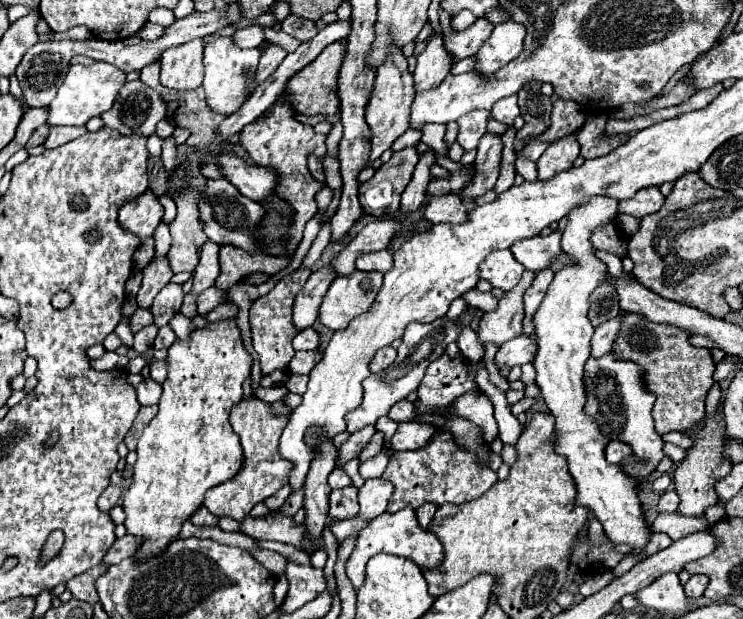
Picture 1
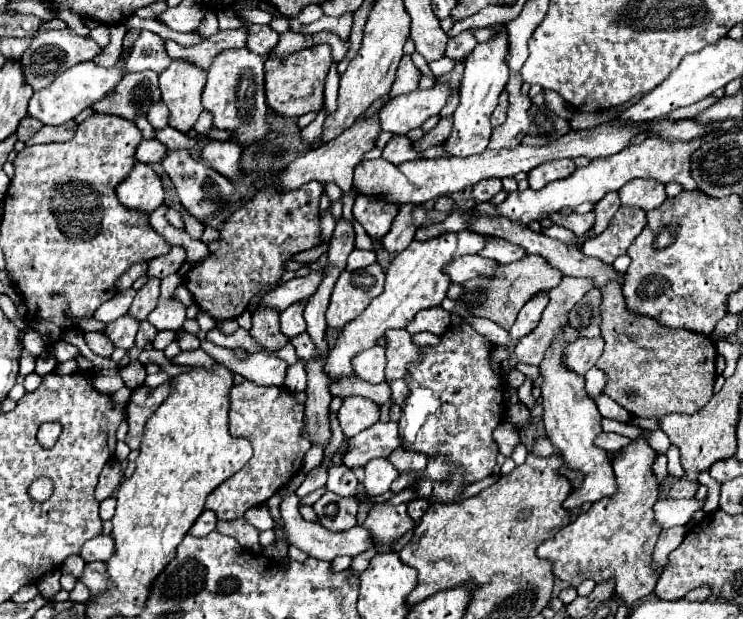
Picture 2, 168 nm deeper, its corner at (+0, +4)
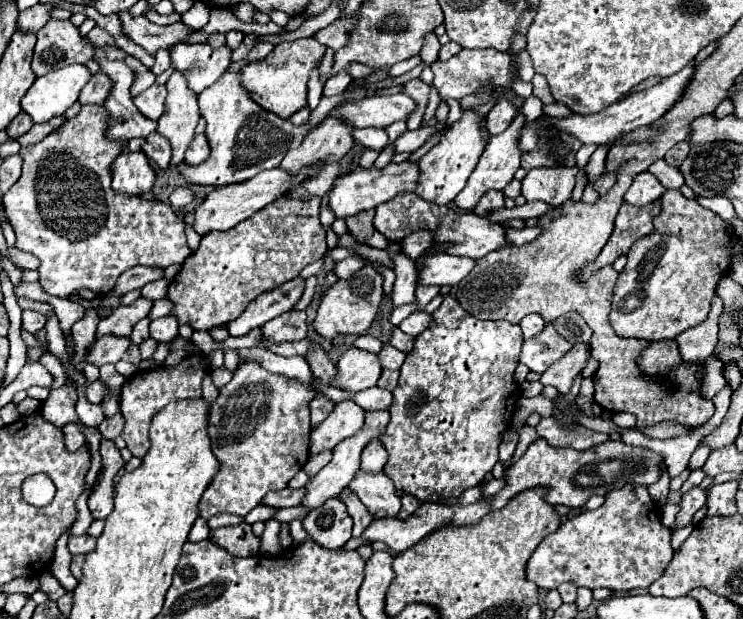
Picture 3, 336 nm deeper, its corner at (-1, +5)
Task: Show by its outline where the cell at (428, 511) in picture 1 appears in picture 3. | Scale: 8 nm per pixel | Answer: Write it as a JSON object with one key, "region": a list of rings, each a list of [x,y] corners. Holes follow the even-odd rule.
{"region":[[[403,494],[401,496],[401,510],[399,510],[399,514],[397,514],[397,518],[401,518],[401,520],[405,520],[407,516],[411,516],[419,506],[421,506],[421,502],[419,502],[419,498],[411,498],[409,494]]]}

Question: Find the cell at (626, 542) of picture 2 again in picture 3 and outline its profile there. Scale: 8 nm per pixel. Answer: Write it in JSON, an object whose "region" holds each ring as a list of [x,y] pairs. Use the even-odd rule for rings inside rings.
{"region":[[[627,484],[623,488],[611,490],[605,496],[603,506],[597,510],[581,512],[579,516],[569,518],[553,534],[543,538],[527,562],[527,578],[545,590],[553,590],[563,582],[571,582],[591,590],[609,588],[613,592],[627,592],[635,588],[649,588],[665,572],[671,556],[671,530],[659,522],[659,510],[647,492],[647,486]]]}

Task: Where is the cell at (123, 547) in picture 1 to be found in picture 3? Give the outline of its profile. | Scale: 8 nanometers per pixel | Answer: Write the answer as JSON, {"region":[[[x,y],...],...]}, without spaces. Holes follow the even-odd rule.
{"region":[[[89,534],[73,536],[73,538],[69,538],[67,548],[69,548],[71,554],[89,554],[91,550],[95,550],[95,542],[97,540],[93,536],[89,536]]]}

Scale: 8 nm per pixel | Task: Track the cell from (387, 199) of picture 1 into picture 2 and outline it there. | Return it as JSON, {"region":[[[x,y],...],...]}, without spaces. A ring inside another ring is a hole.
{"region":[[[356,197],[352,213],[354,213],[354,219],[360,225],[364,225],[368,235],[374,241],[380,241],[390,231],[390,225],[398,213],[398,205],[390,205],[388,201],[382,201],[382,199]]]}

